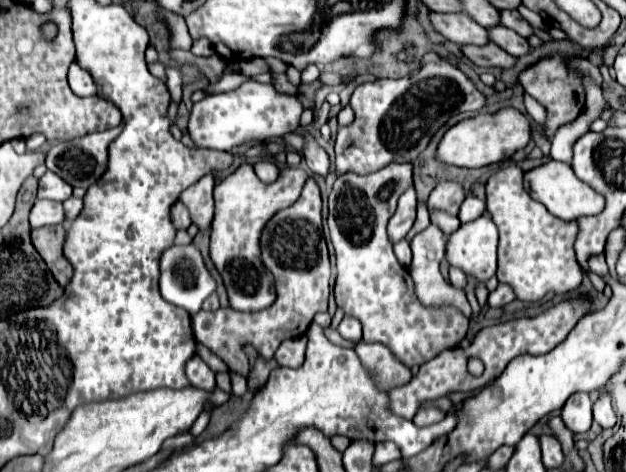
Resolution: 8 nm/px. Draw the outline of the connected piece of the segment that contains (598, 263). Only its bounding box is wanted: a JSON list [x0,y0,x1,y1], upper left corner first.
[589,253,607,275]

